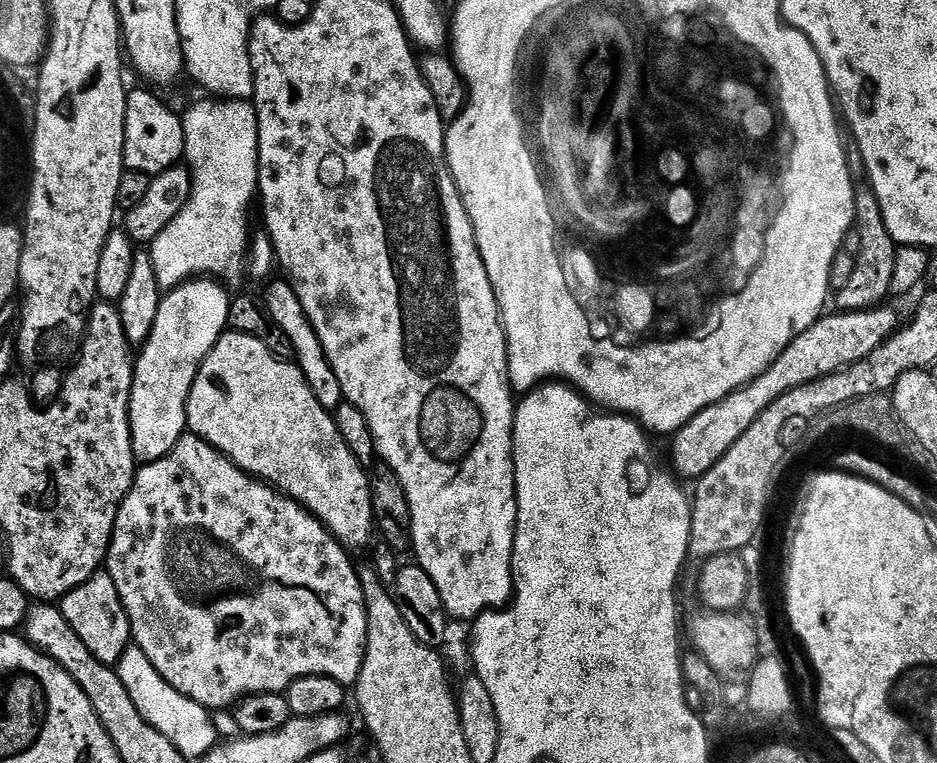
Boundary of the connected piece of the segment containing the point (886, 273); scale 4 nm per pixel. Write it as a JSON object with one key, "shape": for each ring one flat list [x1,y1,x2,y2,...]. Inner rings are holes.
{"shape":[[867,183,855,185,856,197,854,198,854,237,856,236,856,265,848,276,848,281,840,288,840,293,835,293,834,304,841,312,867,312,885,303,884,300,892,292,894,276,894,262,896,261,896,239,886,230,886,222,882,218,882,206,878,198,872,193]]}

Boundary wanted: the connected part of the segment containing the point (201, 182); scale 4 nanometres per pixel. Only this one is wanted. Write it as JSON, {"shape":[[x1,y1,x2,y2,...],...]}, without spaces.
{"shape":[[223,98,217,99,213,102,211,99,204,100,201,104,196,104,193,106,192,109,189,110,188,113,183,113,182,119,184,122,184,160,186,161,186,167,191,173,192,176,192,189,189,192,188,201,185,202,185,205,182,206,181,212,178,214,176,218,160,234,158,234,156,240,151,242,150,244,150,251,152,253,152,261,154,262,154,270,156,271,156,277,158,278,158,282,160,283,161,289,164,290,171,290,177,288,178,285,184,283,185,280,191,280,193,278,225,278,224,276,228,276,231,272,236,272,240,268,240,263,245,263,246,260,246,253,249,251,250,248,250,231,248,232,248,211,251,210,252,204,254,208,254,201,257,199,258,196,258,189,260,186,260,179,258,178,258,170,260,169,260,163,258,162,258,118,256,117,256,109,253,107,249,101,246,100,225,100]]}

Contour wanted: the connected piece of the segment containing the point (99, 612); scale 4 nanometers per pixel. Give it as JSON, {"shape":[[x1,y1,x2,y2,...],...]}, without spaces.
{"shape":[[107,570,94,573,89,580,82,582,82,586,61,596,58,607,66,622,70,622,70,630,74,630,78,638,82,638,86,650,90,650,90,654,94,654,98,662,115,666,125,650,130,647,132,627,122,606,118,586,114,586,114,578,110,578]]}

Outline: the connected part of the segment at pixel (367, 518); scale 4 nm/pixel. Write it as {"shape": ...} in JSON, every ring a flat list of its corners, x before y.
{"shape":[[225,331,200,363,188,395,186,414,187,431,191,435,214,446,222,455,229,456,243,472,292,497,307,512,317,516,339,544,355,550,373,543,369,473,365,465,359,464,354,454,350,454,350,446,346,446,346,442,342,442,342,434,338,434,335,415,324,408,318,398,314,398,302,370,295,363,275,356,269,348,262,346,262,342,258,342,258,338,250,338,250,334]]}

